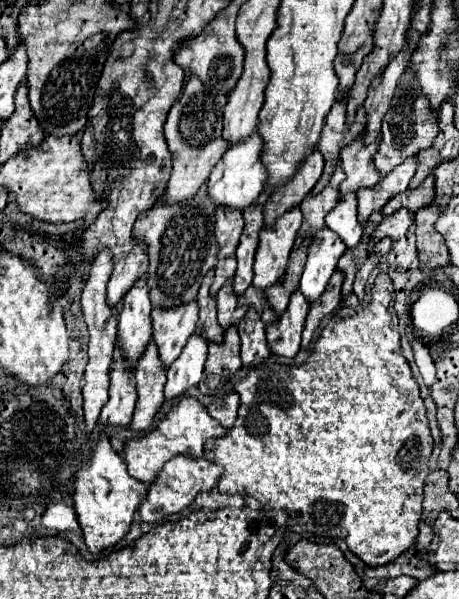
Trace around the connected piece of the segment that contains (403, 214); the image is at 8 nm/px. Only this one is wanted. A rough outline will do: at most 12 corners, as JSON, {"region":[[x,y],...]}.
{"region":[[408,209],[382,219],[374,241],[400,239],[412,225]]}

